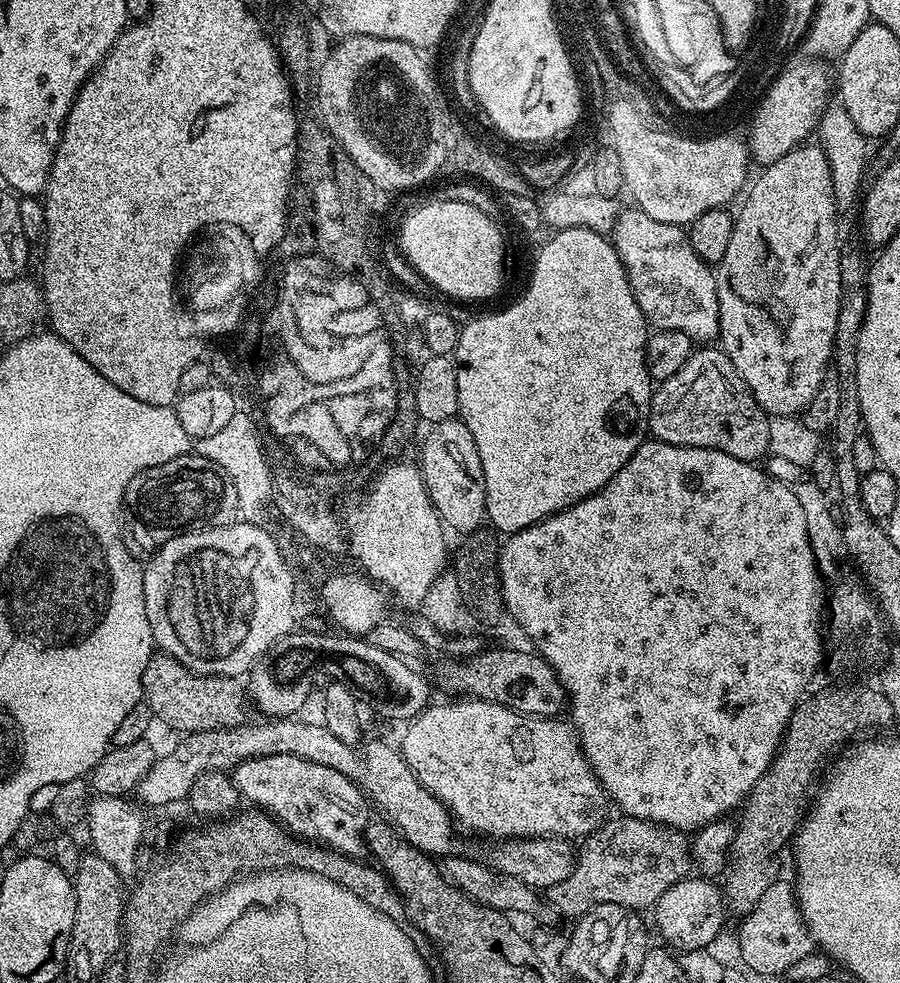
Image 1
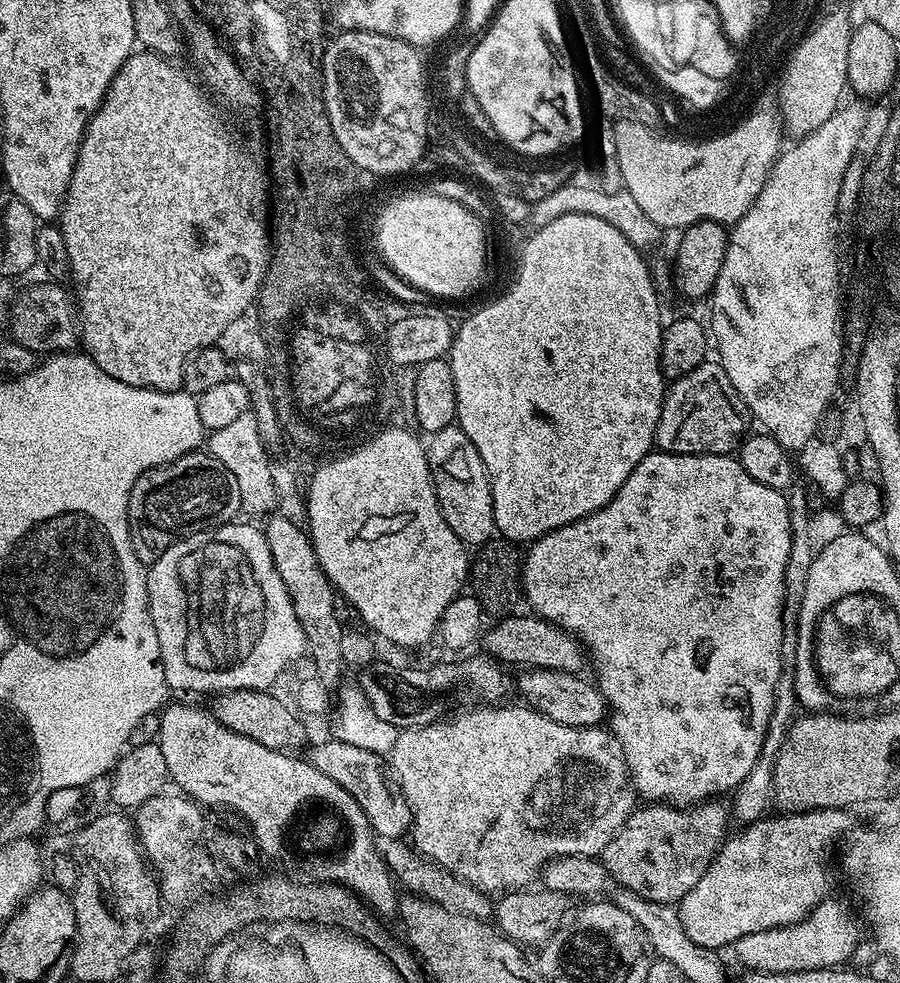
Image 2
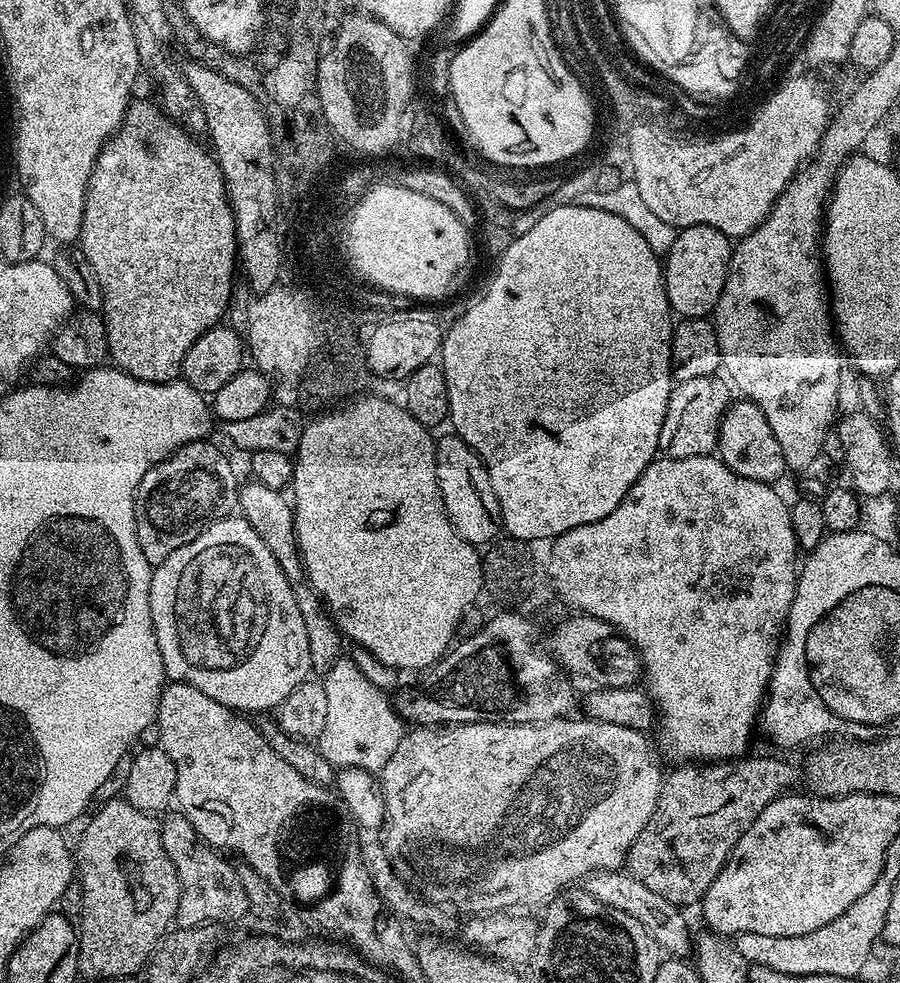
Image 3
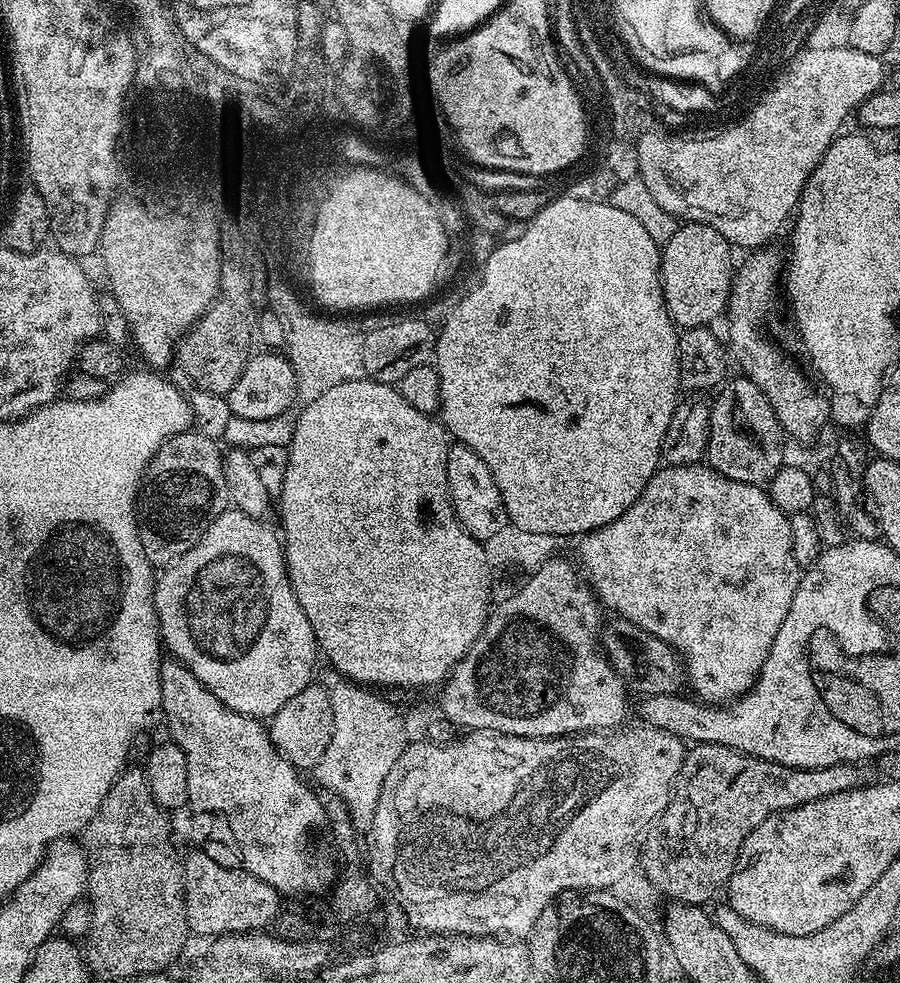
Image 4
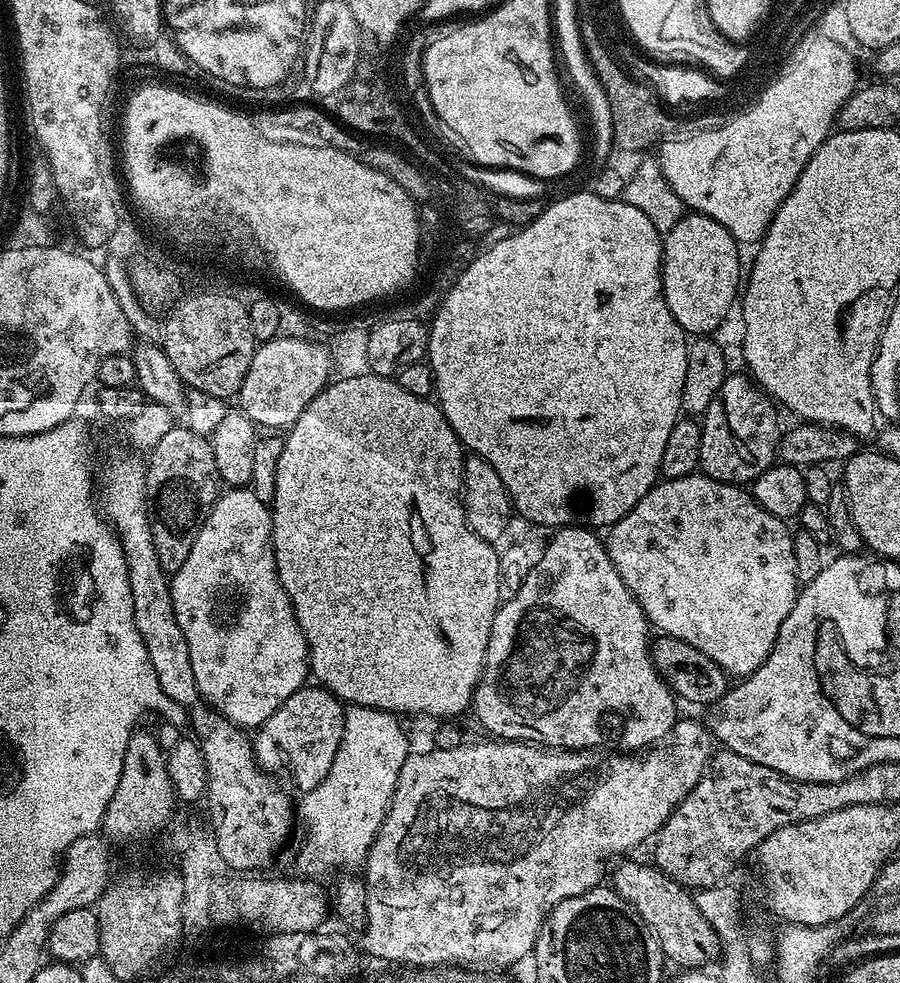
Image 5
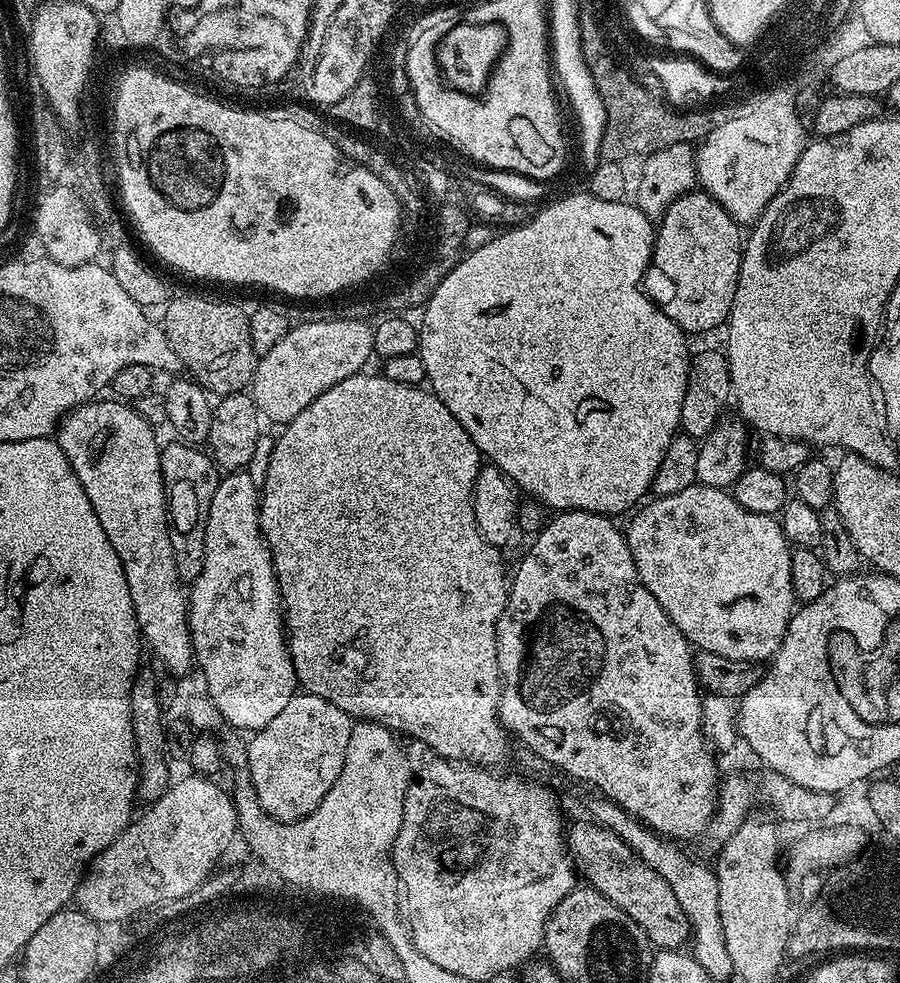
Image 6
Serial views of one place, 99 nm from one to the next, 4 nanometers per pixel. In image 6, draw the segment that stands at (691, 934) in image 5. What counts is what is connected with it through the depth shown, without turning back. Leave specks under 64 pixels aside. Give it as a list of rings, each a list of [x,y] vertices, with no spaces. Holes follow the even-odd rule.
[[[591,822],[576,824],[567,829],[566,843],[570,859],[579,875],[586,879],[587,887],[600,892],[618,910],[630,914],[638,926],[648,935],[648,940],[660,950],[680,950],[689,943],[692,927],[686,918],[686,910],[682,910],[678,898],[674,898],[674,890],[670,890],[670,882],[651,868],[618,834],[606,830]]]

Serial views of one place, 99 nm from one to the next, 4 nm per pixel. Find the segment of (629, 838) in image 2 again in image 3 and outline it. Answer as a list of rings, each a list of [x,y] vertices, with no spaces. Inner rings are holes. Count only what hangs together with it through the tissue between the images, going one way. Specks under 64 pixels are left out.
[[[764,756],[761,760],[737,758],[723,762],[684,762],[671,773],[665,775],[664,784],[660,787],[658,806],[638,834],[635,844],[628,849],[627,871],[632,873],[638,882],[662,894],[670,902],[687,906],[699,905],[714,878],[718,877],[728,855],[734,850],[735,843],[746,833],[758,814],[777,796],[787,793],[796,780],[796,772],[784,760],[771,760]]]

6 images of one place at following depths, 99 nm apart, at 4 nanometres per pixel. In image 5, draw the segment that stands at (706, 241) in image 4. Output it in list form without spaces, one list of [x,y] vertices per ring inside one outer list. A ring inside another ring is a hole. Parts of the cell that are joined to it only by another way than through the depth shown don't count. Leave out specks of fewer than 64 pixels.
[[[689,211],[673,229],[663,233],[660,277],[664,283],[664,297],[670,314],[685,334],[707,337],[731,314],[732,303],[735,300],[737,303],[742,288],[740,252],[741,245],[728,233],[726,226],[701,212]]]

